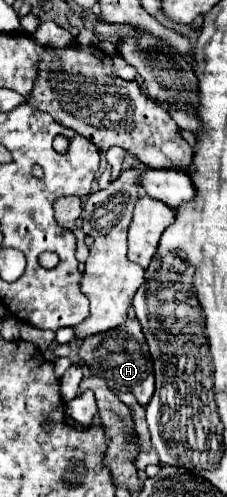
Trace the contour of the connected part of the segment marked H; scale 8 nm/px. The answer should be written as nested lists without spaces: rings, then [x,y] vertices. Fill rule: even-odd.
[[[133,308],[127,314],[127,322],[119,328],[119,334],[103,336],[103,342],[99,342],[97,336],[89,336],[79,346],[79,360],[89,366],[91,374],[103,376],[107,386],[113,392],[131,392],[141,406],[147,406],[153,392],[155,392],[155,380],[153,380],[153,360],[149,354],[149,346],[145,342],[145,336],[141,332],[141,326],[135,318]]]

